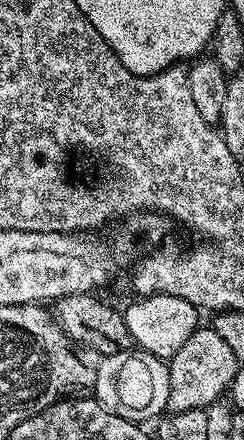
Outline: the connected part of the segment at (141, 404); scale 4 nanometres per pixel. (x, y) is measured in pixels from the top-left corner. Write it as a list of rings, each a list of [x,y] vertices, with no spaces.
[[[131,349],[103,356],[95,371],[97,377],[94,397],[116,416],[146,423],[158,414],[161,416],[167,408],[168,393],[171,389],[170,368],[165,360],[156,358],[154,354],[141,349]]]

